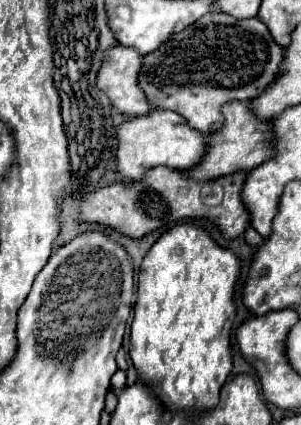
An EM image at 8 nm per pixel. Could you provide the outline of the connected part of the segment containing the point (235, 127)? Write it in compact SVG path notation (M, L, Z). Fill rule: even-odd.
M239 101L225 103L221 107L221 113L223 113L223 127L209 135L207 153L203 155L199 165L195 165L187 171L181 171L181 175L185 175L187 179L211 181L211 179L219 179L223 175L231 175L235 171L251 171L273 155L271 125L267 121L259 121L249 111L247 103L239 103Z

